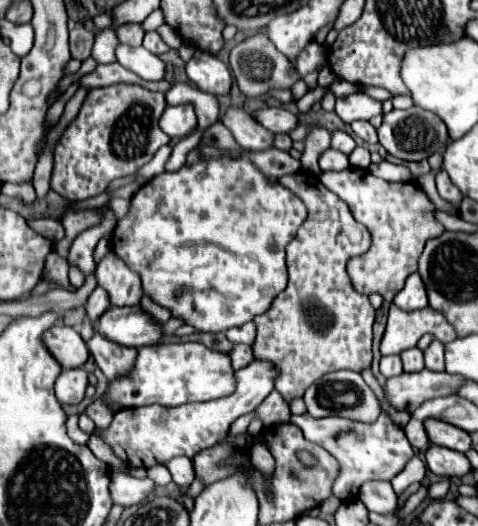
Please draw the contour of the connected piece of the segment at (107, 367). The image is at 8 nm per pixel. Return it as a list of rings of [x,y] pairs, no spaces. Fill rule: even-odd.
[[[98,333],[88,341],[88,349],[90,349],[96,365],[100,367],[100,371],[108,377],[108,381],[112,381],[116,377],[126,377],[126,373],[130,373],[130,369],[134,367],[134,361],[138,355],[138,351],[134,347],[116,345],[116,343],[100,337]]]

